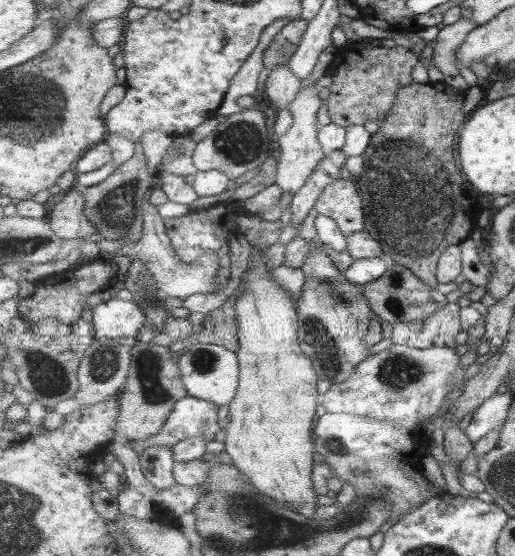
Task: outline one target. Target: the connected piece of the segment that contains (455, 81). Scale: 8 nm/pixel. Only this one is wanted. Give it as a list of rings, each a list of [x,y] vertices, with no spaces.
[[[463,17],[458,22],[449,26],[442,26],[438,35],[433,56],[433,63],[446,76],[446,82],[452,87],[467,91],[470,89],[468,81],[462,77],[458,68],[458,49],[468,39],[468,35],[478,27],[476,21],[468,21]]]

